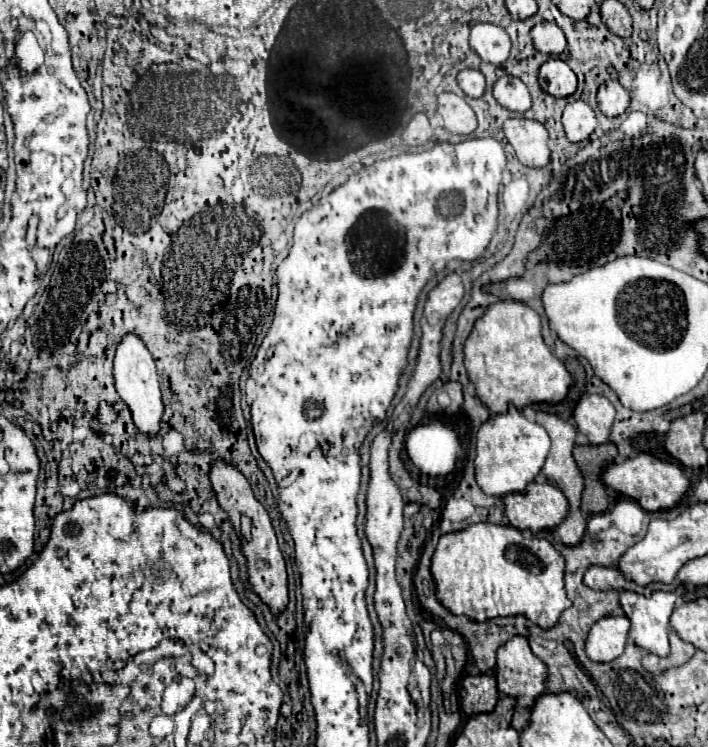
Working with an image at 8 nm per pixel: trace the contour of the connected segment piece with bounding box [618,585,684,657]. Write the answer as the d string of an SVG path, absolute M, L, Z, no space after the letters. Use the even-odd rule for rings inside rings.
M678 585L676 591L670 591L670 593L664 593L664 591L654 591L650 597L644 597L644 595L638 595L638 593L632 593L632 591L618 591L620 595L620 605L626 613L626 617L630 619L632 623L632 629L630 629L630 639L642 647L642 649L648 649L650 653L656 653L660 657L666 657L670 653L670 645L668 645L668 627L670 627L670 613L674 609L674 603L680 595L684 595L684 585Z

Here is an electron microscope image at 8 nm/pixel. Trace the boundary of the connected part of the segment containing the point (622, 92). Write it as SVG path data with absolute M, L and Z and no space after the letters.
M608 81L598 89L598 107L606 117L622 115L630 105L628 91L618 81Z

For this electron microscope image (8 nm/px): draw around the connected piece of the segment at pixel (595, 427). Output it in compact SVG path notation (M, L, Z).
M586 395L574 409L576 429L588 437L592 445L608 441L614 421L614 405L604 395Z

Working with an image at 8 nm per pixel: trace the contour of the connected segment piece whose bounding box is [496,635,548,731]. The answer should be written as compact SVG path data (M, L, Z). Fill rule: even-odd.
M514 635L512 639L508 639L500 649L498 649L498 663L496 663L496 681L498 681L498 691L504 695L510 695L516 699L516 707L514 707L514 723L516 729L522 731L528 723L528 715L532 711L532 705L536 701L538 695L542 695L546 691L544 681L546 681L546 667L540 659L534 657L534 653L530 651L530 645L524 637ZM526 683L528 683L528 699L526 699Z

